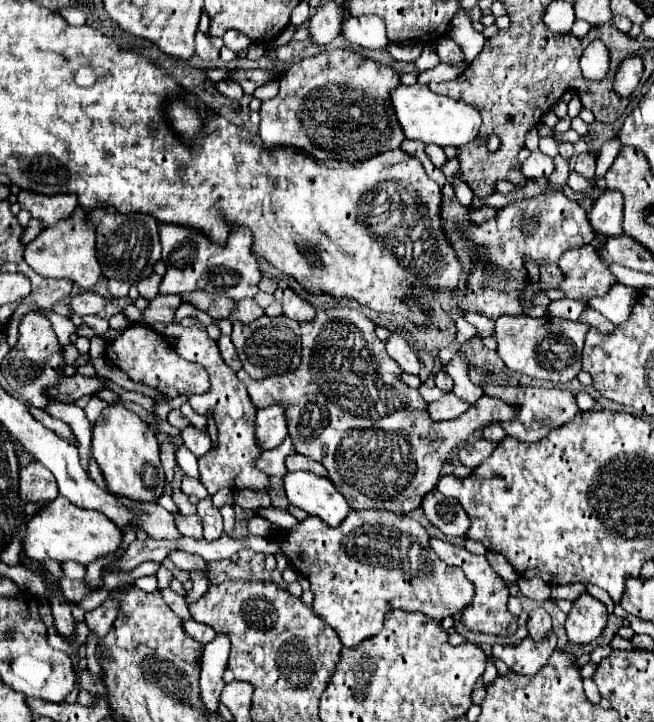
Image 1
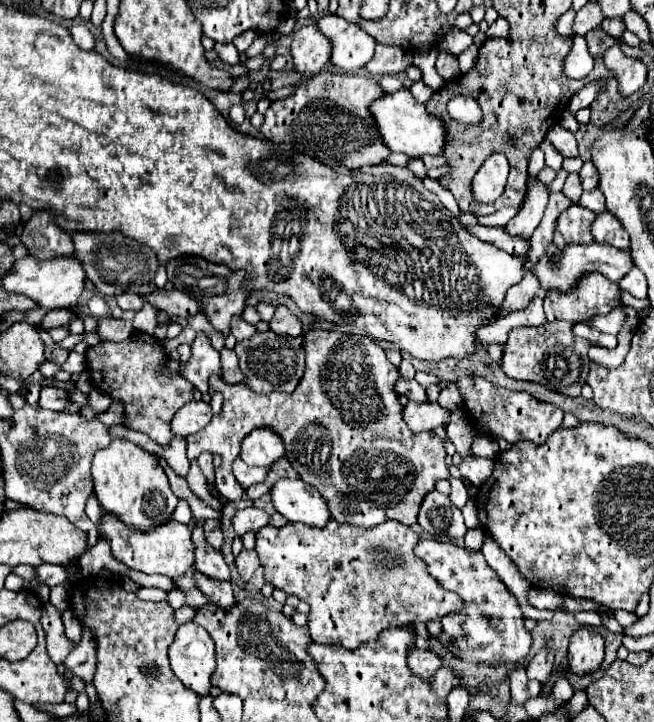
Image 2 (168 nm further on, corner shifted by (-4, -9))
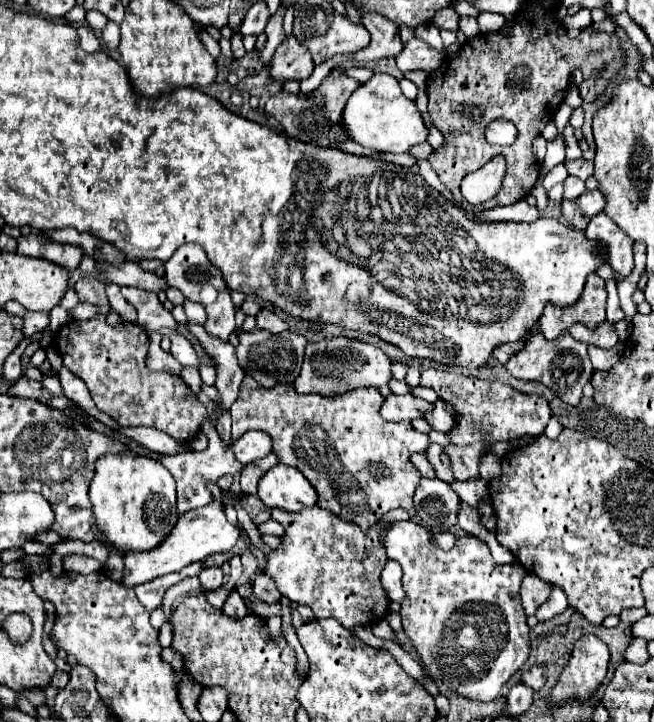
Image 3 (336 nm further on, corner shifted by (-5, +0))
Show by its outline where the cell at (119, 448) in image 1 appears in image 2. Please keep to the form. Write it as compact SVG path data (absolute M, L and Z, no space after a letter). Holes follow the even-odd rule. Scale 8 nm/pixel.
M114 438L108 448L94 454L92 478L94 494L100 506L106 512L120 516L120 520L124 520L128 526L136 526L138 530L148 530L168 522L178 504L178 498L172 494L166 472L158 458L124 438Z

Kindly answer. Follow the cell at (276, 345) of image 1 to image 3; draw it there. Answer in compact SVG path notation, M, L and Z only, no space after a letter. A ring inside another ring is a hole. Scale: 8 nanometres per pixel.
M253 329L249 333L239 333L239 347L237 357L239 365L245 369L247 375L251 375L259 385L263 387L275 387L279 383L293 383L303 361L303 351L307 345L307 339L303 335L297 335L293 331L285 331L279 335L265 333L261 329Z

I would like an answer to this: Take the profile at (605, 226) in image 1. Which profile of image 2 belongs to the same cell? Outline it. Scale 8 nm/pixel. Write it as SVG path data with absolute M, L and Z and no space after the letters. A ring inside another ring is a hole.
M608 210L596 216L592 224L592 236L598 244L610 244L620 250L628 250L628 232L620 224L620 220L616 220L616 216Z

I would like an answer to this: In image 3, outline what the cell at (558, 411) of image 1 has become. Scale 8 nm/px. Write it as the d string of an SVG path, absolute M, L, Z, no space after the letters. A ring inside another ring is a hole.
M425 369L421 373L421 387L433 389L439 399L455 411L455 425L449 433L451 445L469 445L473 441L497 443L497 441L513 441L521 435L541 435L551 419L551 407L543 397L523 395L499 381L483 381L459 373L447 373L439 369Z

